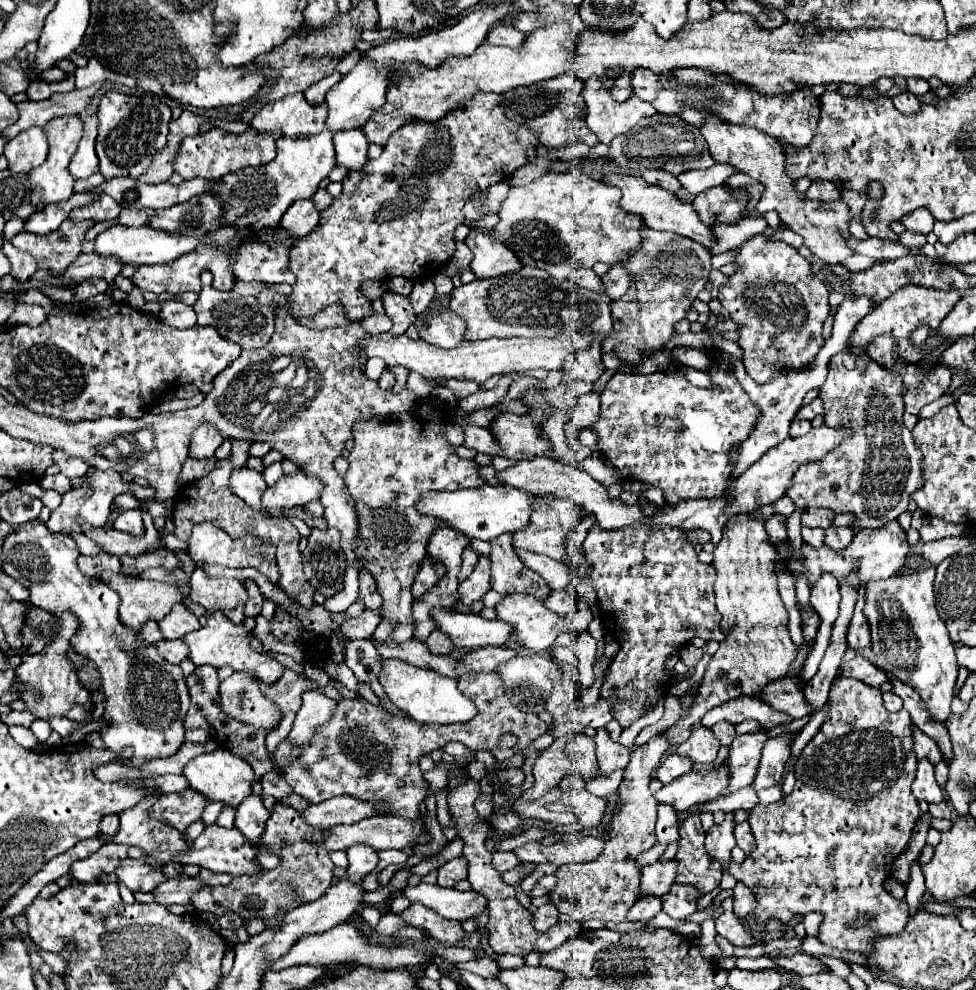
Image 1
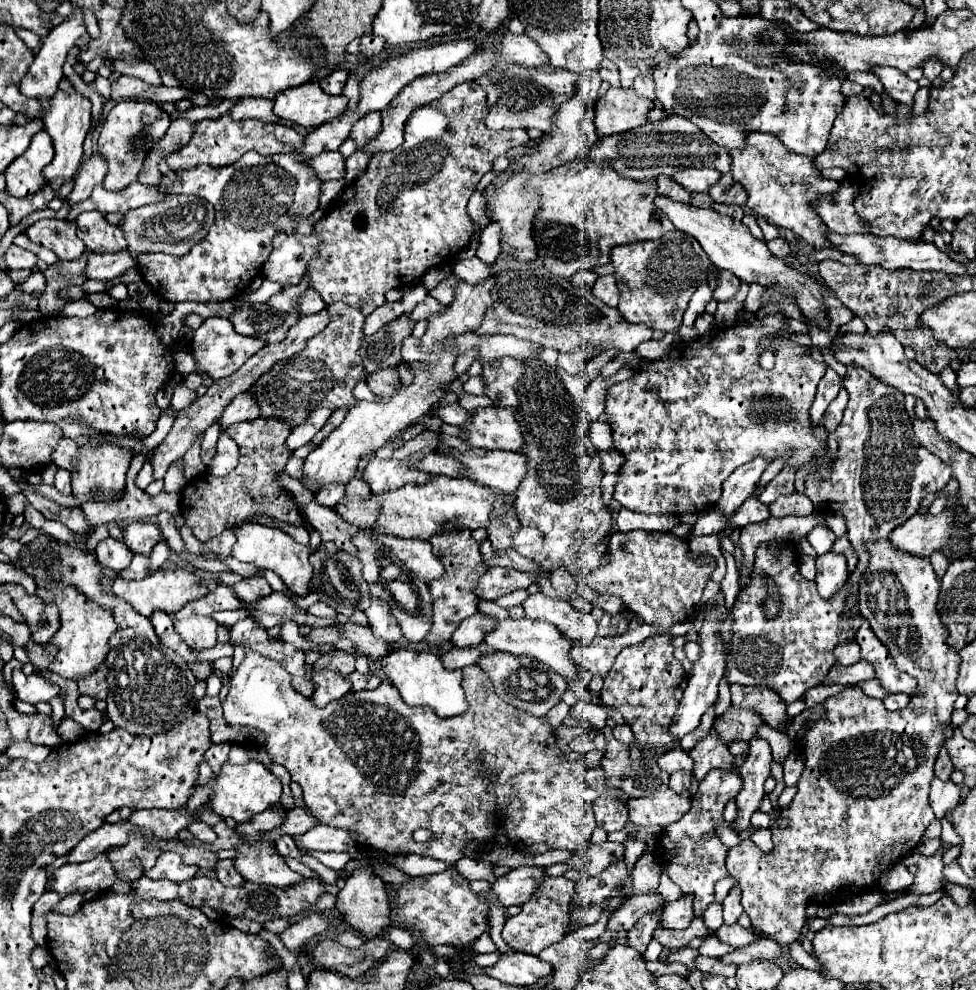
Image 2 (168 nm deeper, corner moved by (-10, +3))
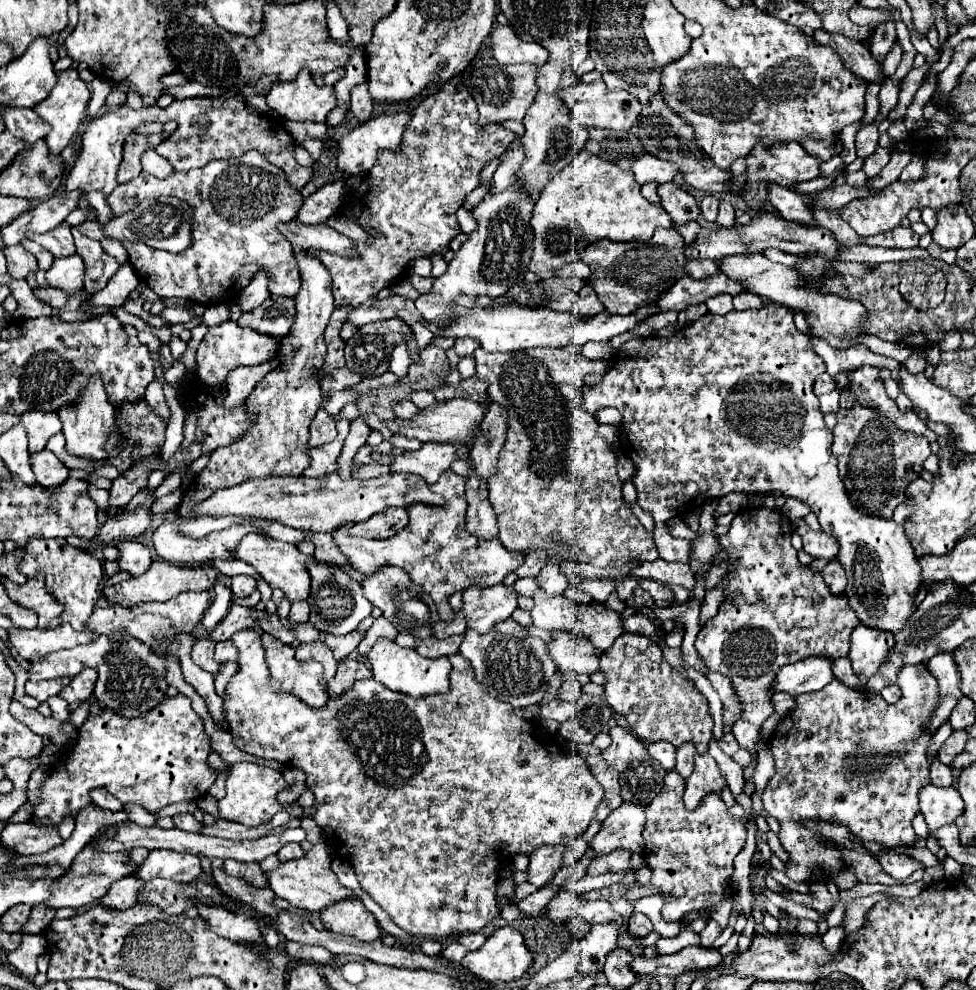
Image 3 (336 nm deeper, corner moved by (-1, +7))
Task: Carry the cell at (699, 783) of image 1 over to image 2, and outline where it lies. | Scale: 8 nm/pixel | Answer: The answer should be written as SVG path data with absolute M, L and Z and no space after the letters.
M670 788L656 796L630 798L628 800L628 822L636 826L668 826L680 820L690 810L688 792L676 794Z

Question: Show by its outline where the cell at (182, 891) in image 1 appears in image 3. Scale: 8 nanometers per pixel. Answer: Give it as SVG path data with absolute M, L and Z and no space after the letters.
M127 876L123 880L117 880L115 884L111 884L107 896L103 896L99 900L99 904L109 906L109 908L129 908L137 904L137 894L139 890L145 886L143 880L135 878L135 876Z

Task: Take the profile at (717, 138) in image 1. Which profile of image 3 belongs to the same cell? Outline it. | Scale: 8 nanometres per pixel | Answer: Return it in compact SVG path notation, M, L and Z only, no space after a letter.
M759 140L755 144L755 148L751 150L751 154L747 156L747 180L743 186L743 200L749 206L751 212L759 212L763 204L767 204L767 188L769 184L779 184L783 188L793 188L801 182L813 180L817 176L821 176L819 170L821 160L809 156L801 144L795 142L773 142L769 146L763 144L763 140Z

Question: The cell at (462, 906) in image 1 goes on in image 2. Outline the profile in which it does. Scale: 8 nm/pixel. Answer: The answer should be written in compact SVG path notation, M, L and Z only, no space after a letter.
M520 866L508 872L506 876L498 878L492 884L492 892L500 898L504 906L522 906L524 902L528 902L528 896L536 892L540 880L544 880L544 868Z

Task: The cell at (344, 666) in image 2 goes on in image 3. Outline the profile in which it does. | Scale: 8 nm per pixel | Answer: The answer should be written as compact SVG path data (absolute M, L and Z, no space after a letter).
M349 632L349 634L345 634L345 636L327 636L327 638L325 638L325 644L333 650L335 660L341 662L341 660L345 660L351 652L357 650L361 638L363 638L363 634L359 634L359 632Z

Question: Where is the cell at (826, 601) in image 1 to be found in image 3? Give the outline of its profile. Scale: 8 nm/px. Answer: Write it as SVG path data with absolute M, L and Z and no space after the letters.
M795 518L791 522L795 526L795 532L803 538L803 550L813 556L813 558L825 558L825 560L831 560L837 556L839 552L839 544L835 542L835 538L827 536L825 532L813 532L805 518Z

